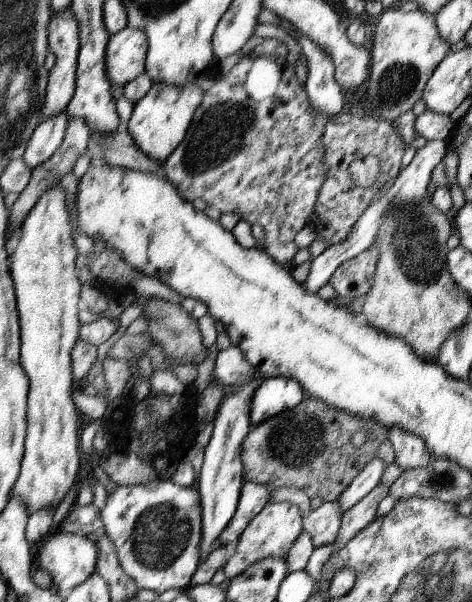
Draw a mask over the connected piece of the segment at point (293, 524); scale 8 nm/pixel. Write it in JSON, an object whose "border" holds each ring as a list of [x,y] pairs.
{"border":[[[286,501],[269,503],[264,511],[249,524],[244,535],[237,542],[235,554],[225,564],[223,570],[227,580],[233,580],[233,578],[248,571],[253,564],[260,563],[261,560],[268,559],[269,556],[271,558],[285,558],[285,556],[288,556],[294,542],[304,531],[303,521],[303,514],[295,504]]]}

